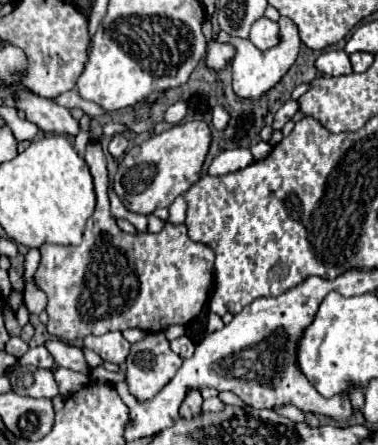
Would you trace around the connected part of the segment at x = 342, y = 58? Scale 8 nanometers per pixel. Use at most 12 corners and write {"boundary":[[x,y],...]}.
{"boundary":[[343,50],[323,52],[315,68],[325,76],[351,74]]}

